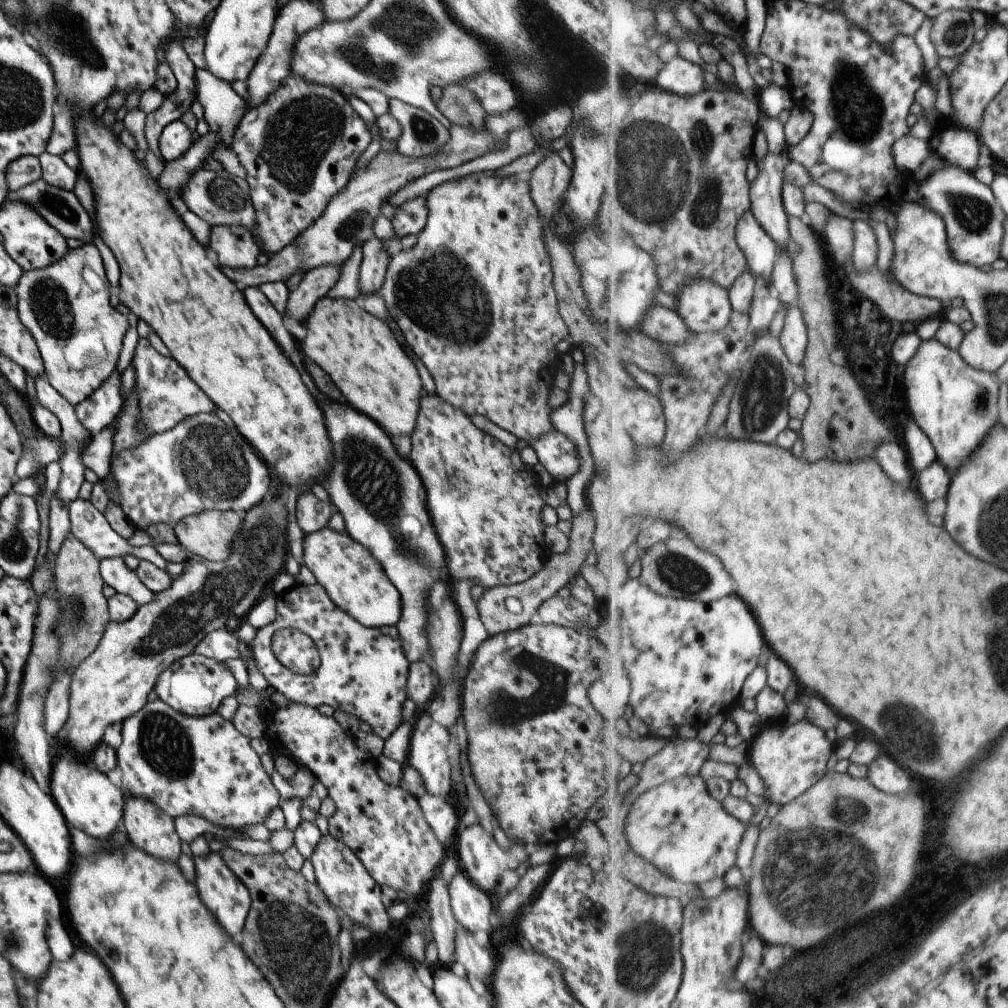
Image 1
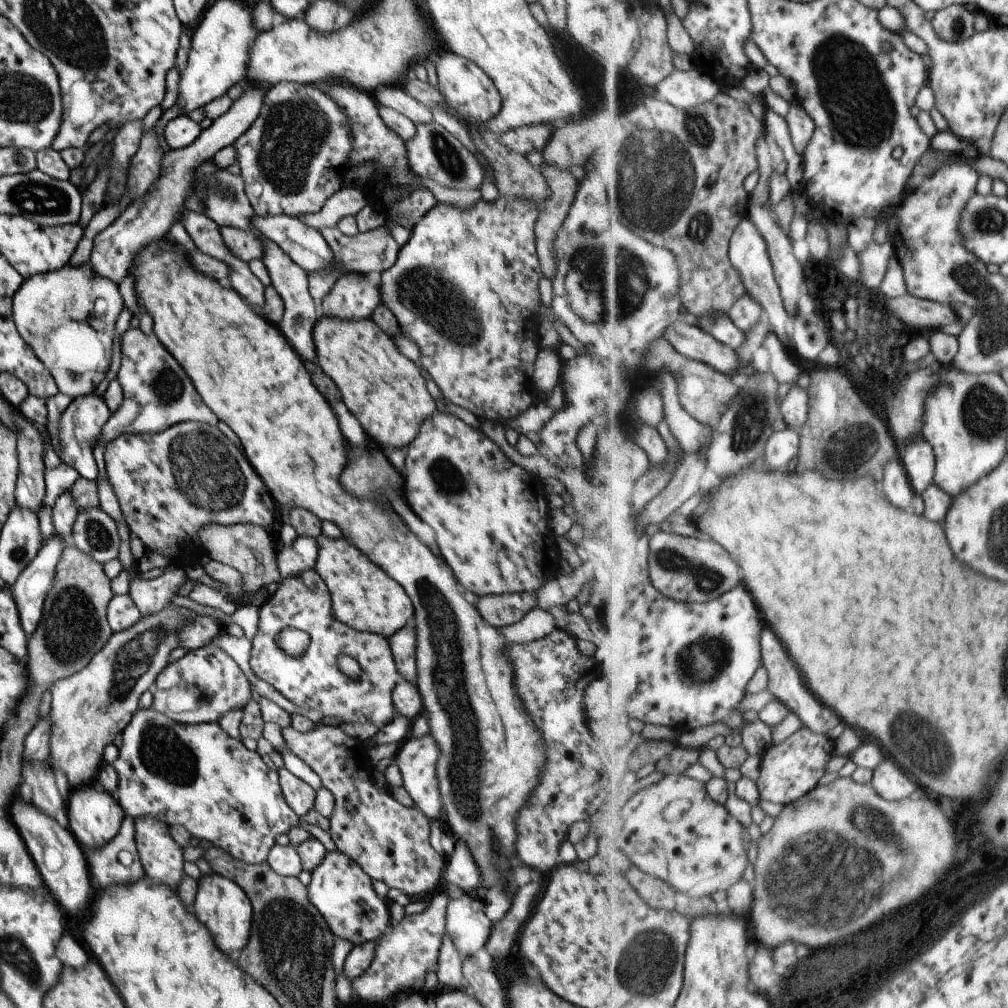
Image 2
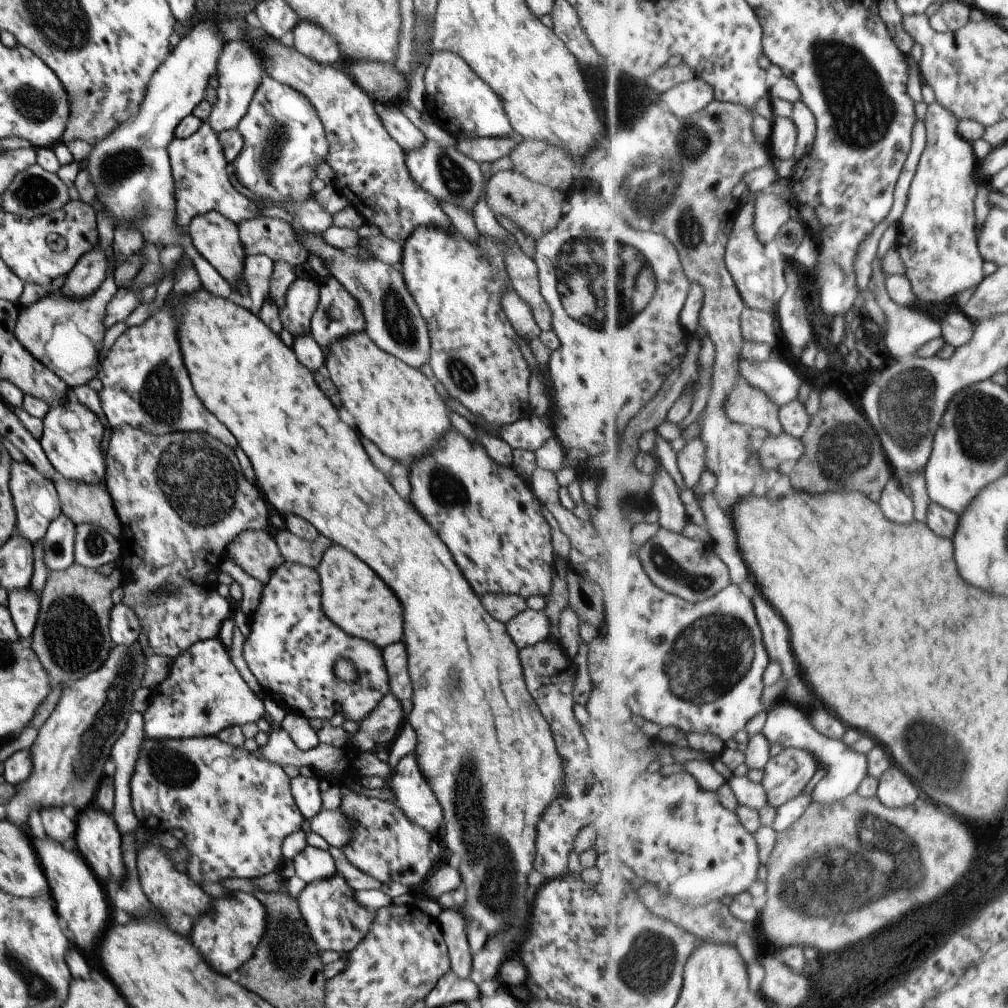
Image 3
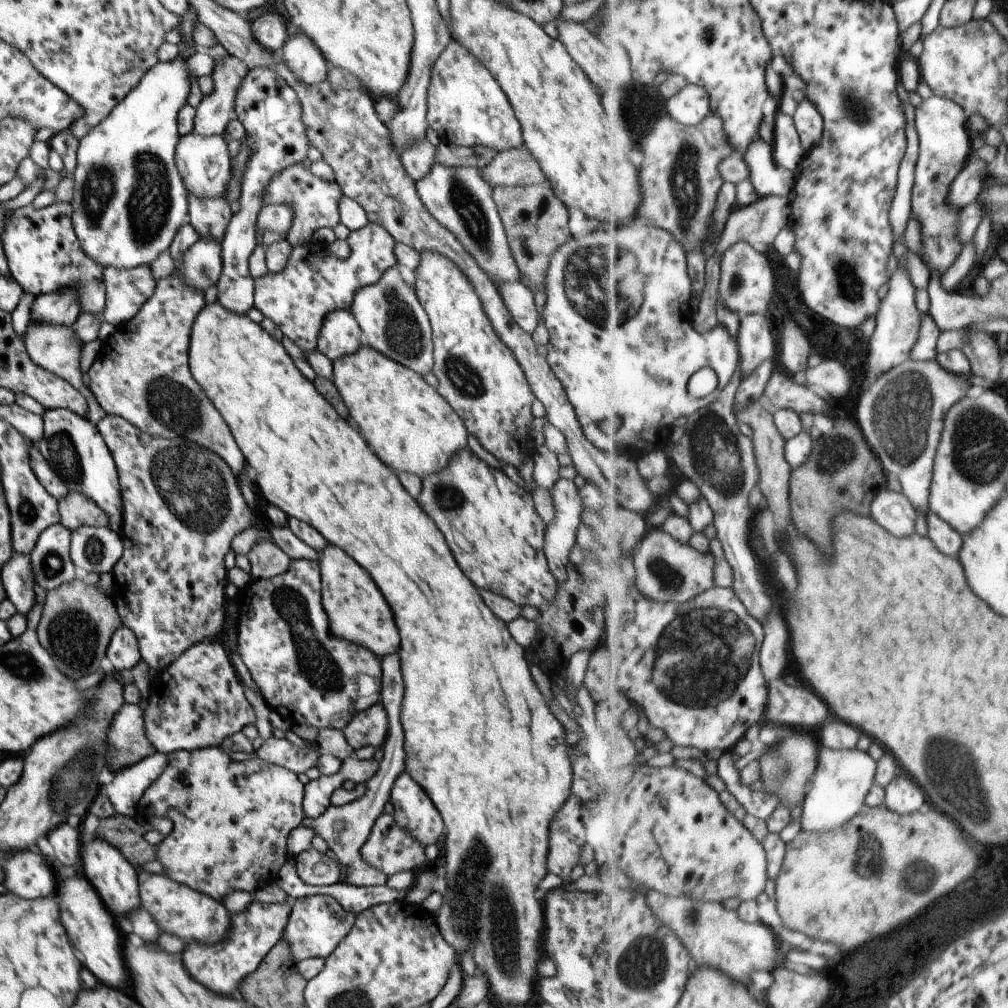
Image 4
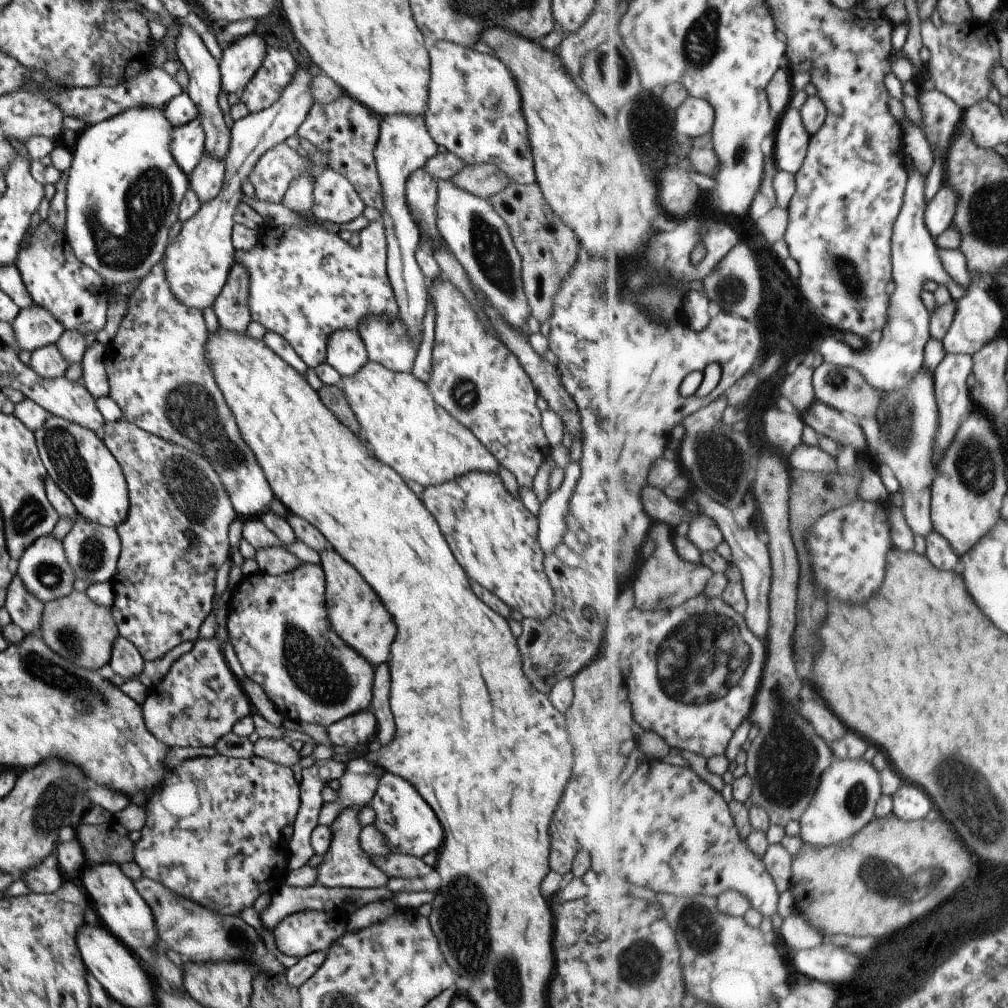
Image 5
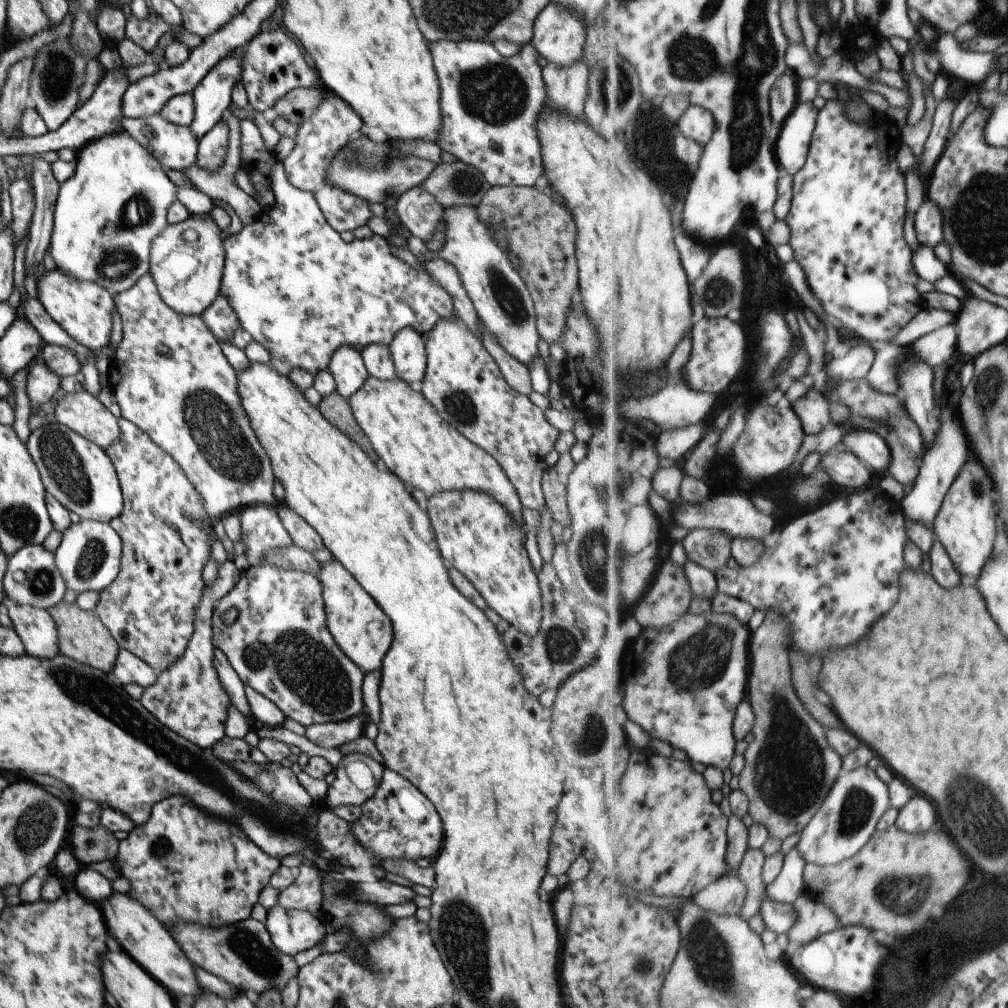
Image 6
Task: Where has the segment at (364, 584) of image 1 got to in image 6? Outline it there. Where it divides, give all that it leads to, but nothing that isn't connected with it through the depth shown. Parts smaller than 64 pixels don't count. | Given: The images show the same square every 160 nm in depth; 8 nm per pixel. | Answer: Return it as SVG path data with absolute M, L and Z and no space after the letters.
M335 559L320 563L317 577L322 590L325 624L337 646L363 673L380 670L382 658L391 644L393 630L389 618Z

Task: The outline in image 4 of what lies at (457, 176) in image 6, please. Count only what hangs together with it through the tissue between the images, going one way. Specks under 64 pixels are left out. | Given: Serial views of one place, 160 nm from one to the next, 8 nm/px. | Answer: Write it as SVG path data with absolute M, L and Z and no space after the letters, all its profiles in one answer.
M523 144L517 149L502 150L482 169L483 180L493 188L495 185L524 187L544 184L546 178L539 163Z

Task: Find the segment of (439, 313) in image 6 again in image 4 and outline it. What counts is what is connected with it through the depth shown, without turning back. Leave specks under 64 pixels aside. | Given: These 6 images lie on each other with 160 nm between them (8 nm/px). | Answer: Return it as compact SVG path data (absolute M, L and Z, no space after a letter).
M367 223L358 231L349 231L345 241L349 247L349 254L343 260L328 255L317 245L305 242L291 249L289 258L281 271L275 274L267 272L261 278L254 280L253 307L257 308L265 318L269 318L282 332L282 336L294 342L303 354L310 353L316 348L321 321L327 313L337 309L349 309L355 290L378 281L387 268L397 264L392 253L395 242L391 235L383 230L383 227Z

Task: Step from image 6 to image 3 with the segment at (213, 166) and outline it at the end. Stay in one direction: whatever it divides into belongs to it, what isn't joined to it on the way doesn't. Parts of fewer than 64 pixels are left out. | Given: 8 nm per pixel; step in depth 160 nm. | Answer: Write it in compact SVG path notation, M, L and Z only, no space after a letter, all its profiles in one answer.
M209 211L194 216L185 226L185 232L191 243L191 252L202 263L209 263L219 273L219 276L230 284L231 288L242 280L245 254L238 239L236 225L218 212Z

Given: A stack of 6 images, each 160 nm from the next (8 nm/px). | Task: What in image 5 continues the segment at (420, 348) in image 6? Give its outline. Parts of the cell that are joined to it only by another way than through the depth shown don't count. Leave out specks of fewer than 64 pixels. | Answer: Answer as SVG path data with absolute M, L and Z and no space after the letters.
M392 114L381 118L378 139L374 146L374 161L384 209L380 219L386 240L386 275L388 276L401 322L410 337L421 336L421 319L427 308L427 282L414 259L414 250L419 246L420 232L414 223L404 198L404 184L409 174L422 167L426 159L436 153L437 145L427 130L422 114Z

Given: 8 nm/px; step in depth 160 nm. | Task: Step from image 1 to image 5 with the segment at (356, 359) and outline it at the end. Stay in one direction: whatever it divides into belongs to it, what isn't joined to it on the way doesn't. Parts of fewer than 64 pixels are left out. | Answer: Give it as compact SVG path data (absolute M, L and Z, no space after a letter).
M368 360L353 374L340 377L339 386L360 428L365 430L365 440L371 444L375 458L379 458L379 462L391 466L405 482L413 480L425 488L461 477L462 474L469 471L497 473L498 462L493 456L485 450L485 447L471 434L468 428L457 422L433 400L428 386L413 377L410 372L395 372L378 362Z

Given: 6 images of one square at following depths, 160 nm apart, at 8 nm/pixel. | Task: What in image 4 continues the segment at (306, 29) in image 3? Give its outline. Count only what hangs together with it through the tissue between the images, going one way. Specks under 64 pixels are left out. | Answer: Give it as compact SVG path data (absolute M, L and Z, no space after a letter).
M291 34L282 47L282 58L286 67L306 85L316 85L326 78L327 62L315 50L315 44L303 34Z

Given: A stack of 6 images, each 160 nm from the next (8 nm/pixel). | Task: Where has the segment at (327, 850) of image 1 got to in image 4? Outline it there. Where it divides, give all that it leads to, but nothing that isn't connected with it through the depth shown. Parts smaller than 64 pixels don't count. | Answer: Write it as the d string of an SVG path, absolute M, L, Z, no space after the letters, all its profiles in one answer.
M327 895L299 897L291 901L291 909L282 938L288 942L292 957L298 962L311 957L325 958L351 930L356 916L347 912Z

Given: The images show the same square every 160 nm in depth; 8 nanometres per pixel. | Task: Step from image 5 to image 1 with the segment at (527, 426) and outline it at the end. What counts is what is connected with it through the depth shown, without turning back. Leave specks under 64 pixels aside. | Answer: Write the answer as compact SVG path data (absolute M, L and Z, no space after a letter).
M492 172L469 173L436 185L426 194L426 223L416 234L416 244L410 249L400 249L397 254L391 255L377 292L385 301L388 316L399 326L408 347L419 357L434 380L436 395L451 406L460 408L460 411L467 416L472 414L485 416L493 424L525 440L527 446L530 446L532 441L556 430L550 421L550 414L555 409L548 405L548 394L560 364L560 353L556 346L559 342L568 340L569 334L556 307L556 296L552 287L552 268L544 247L544 230L537 207L531 200L528 182L513 180L510 176L499 177Z

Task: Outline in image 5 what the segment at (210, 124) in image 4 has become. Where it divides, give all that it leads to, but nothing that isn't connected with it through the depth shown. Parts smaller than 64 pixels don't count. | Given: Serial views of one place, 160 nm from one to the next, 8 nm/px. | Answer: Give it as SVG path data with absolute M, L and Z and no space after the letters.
M197 117L172 130L170 151L173 160L185 174L200 161L203 143L204 130Z

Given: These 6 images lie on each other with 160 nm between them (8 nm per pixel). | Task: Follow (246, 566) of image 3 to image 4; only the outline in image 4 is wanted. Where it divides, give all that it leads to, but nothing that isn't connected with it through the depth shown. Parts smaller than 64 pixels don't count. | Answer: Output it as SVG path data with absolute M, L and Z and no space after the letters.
M257 539L246 554L251 580L268 579L283 574L290 559L272 539Z

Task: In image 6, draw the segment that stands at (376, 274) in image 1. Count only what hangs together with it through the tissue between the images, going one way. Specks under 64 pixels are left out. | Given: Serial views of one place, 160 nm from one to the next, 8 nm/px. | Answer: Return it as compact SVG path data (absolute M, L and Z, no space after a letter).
M343 345L331 355L327 370L334 380L334 388L345 400L368 377L361 353L352 346Z

